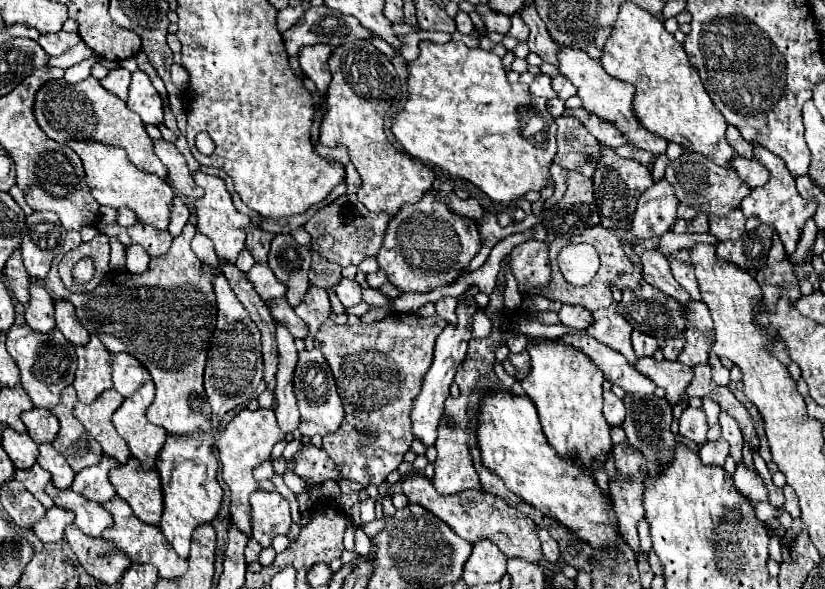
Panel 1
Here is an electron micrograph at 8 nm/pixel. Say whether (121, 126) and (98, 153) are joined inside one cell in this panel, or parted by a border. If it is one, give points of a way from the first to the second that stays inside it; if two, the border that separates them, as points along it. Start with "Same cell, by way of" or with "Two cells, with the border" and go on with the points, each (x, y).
Two cells, with the border (67, 145), (67, 142), (70, 141), (93, 141), (106, 144), (107, 146), (122, 148), (126, 150), (129, 160), (136, 164), (137, 168), (165, 179)

